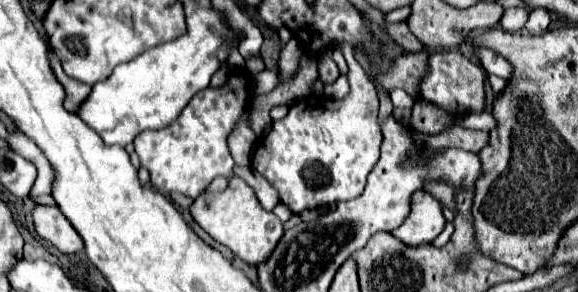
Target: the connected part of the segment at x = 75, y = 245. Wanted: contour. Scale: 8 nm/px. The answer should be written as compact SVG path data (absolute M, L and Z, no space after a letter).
M36 206L32 210L36 234L48 240L62 254L76 254L82 250L82 238L60 212L58 206Z

